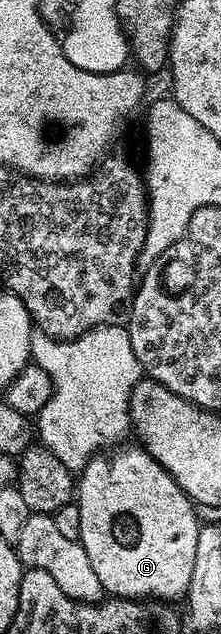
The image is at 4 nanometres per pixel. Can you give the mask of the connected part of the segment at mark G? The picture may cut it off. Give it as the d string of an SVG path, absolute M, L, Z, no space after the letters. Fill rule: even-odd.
M142 445L135 447L120 446L110 453L100 453L87 462L83 468L79 479L79 491L77 487L77 502L79 512L81 513L81 533L79 542L82 543L85 553L89 553L89 561L93 564L93 570L96 571L97 577L101 580L104 592L108 596L118 597L121 599L153 599L156 601L175 601L175 598L186 596L187 586L191 584L193 577L193 565L197 557L197 537L201 520L197 514L196 504L183 492L170 473L147 452Z

